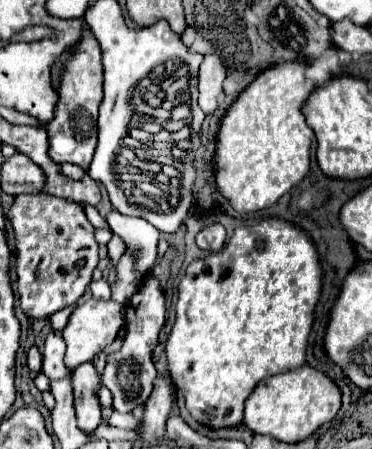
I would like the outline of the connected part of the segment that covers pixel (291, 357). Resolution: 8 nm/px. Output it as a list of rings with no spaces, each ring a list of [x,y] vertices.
[[[280,218],[238,226],[222,250],[188,266],[180,282],[176,322],[166,342],[166,354],[168,370],[178,380],[178,390],[184,394],[192,418],[210,428],[238,426],[244,418],[244,402],[258,382],[306,362],[306,346],[314,324],[314,308],[322,292],[322,278],[324,270],[310,234]]]

